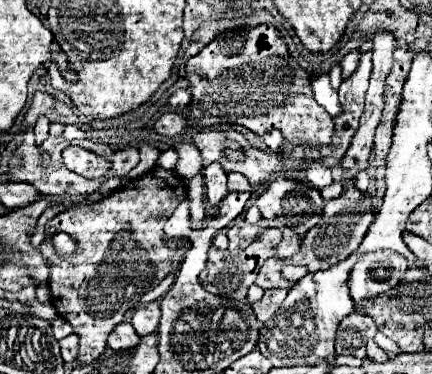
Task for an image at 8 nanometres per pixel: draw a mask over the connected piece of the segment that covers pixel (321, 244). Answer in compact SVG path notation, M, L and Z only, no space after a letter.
M327 200L325 202L325 208L323 208L323 216L321 216L321 222L317 226L313 226L307 234L305 234L305 240L301 244L301 250L299 254L293 258L295 264L303 264L309 268L309 272L317 272L317 270L325 270L329 268L331 264L335 262L341 262L345 260L349 254L353 254L359 244L363 242L365 238L365 232L369 230L369 224L371 220L375 218L373 212L335 212L333 214L333 200Z

